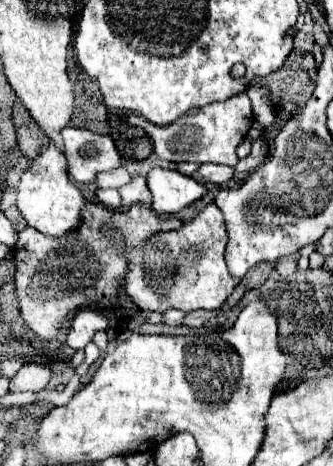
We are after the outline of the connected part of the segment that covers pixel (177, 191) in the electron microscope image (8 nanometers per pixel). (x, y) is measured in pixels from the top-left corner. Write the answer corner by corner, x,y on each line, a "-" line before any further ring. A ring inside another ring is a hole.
154,168
148,174
148,188
152,192
152,208
156,214
168,216
178,214
208,192
206,184
170,168

